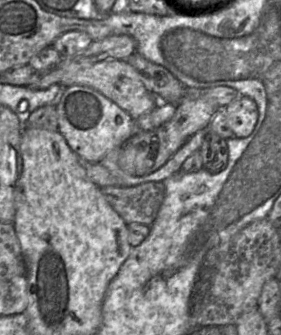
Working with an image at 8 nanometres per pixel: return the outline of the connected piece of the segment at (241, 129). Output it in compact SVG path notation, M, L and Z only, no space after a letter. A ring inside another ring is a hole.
M240 96L224 108L233 137L246 138L252 134L258 121L259 112L254 100Z

